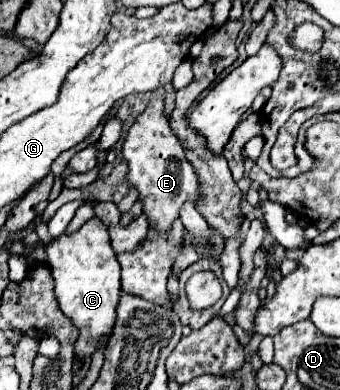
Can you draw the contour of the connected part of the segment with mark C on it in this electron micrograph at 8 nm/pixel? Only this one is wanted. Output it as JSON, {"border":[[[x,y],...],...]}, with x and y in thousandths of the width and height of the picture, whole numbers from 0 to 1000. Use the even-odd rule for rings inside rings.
{"border":[[[291,559],[256,564],[232,590],[209,600],[179,600],[132,626],[138,672],[162,718],[162,759],[174,790],[215,831],[238,846],[221,877],[221,908],[268,913],[285,892],[285,877],[303,856],[326,856],[338,831],[338,790],[350,779],[350,672],[338,641],[326,636],[321,590]]]}

